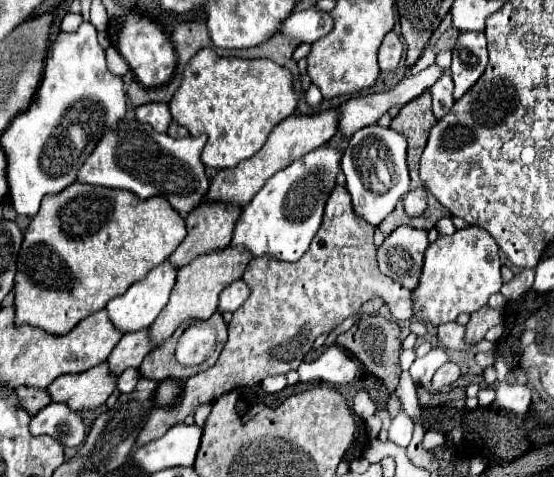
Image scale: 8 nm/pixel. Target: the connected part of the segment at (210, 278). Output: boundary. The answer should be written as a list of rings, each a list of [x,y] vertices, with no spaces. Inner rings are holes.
[[[223,247],[211,253],[203,253],[199,257],[195,257],[191,263],[183,265],[179,269],[177,275],[177,283],[171,291],[169,303],[163,307],[163,311],[159,313],[159,317],[155,319],[155,323],[151,325],[151,339],[155,341],[155,345],[163,343],[163,339],[171,337],[173,331],[187,319],[209,319],[219,305],[219,293],[233,281],[241,279],[245,273],[245,267],[249,265],[249,261],[253,259],[253,255],[245,249],[245,247]]]

